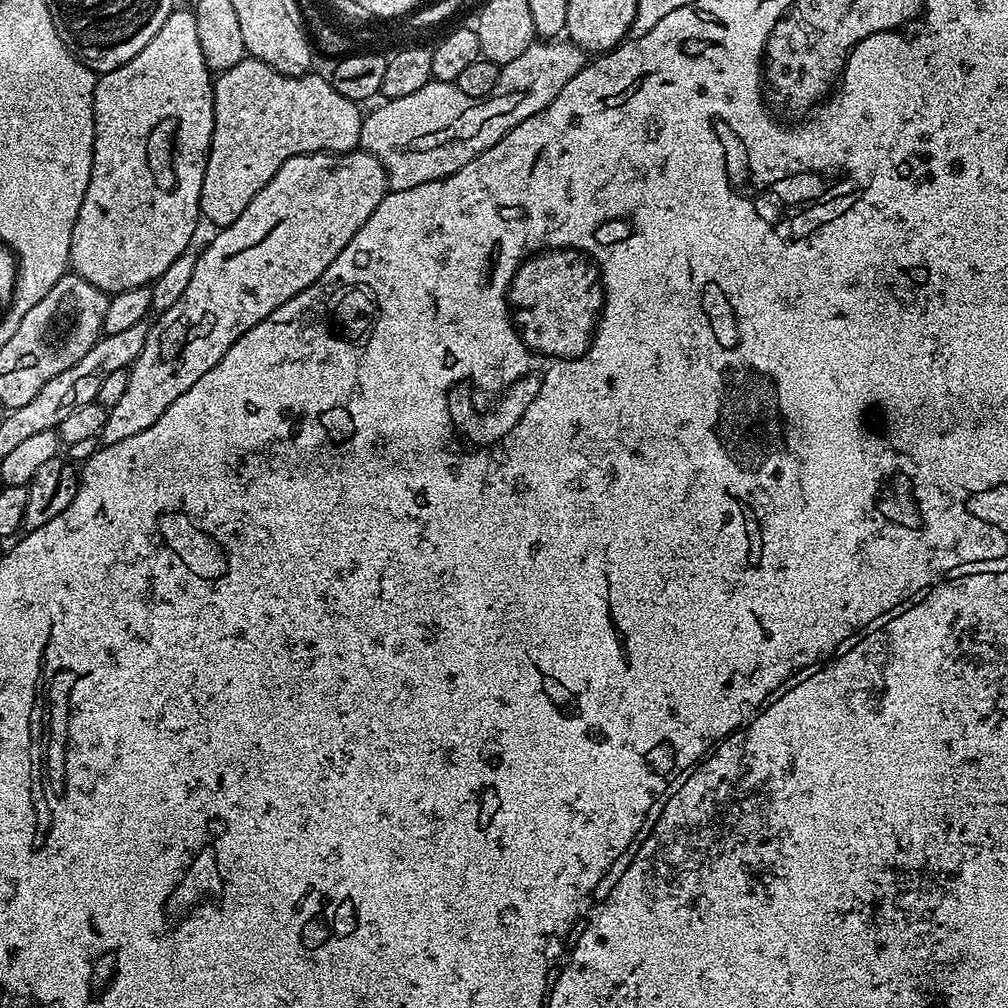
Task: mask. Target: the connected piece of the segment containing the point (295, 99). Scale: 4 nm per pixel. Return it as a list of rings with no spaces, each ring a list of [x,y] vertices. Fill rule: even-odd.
[[[246,58],[215,77],[212,89],[214,130],[200,195],[200,215],[205,221],[216,224],[217,229],[229,228],[234,218],[250,206],[262,186],[278,174],[282,162],[290,158],[312,152],[351,152],[359,145],[364,121],[361,105],[350,98],[342,98],[327,75],[316,75],[287,76],[266,66],[266,62]]]

